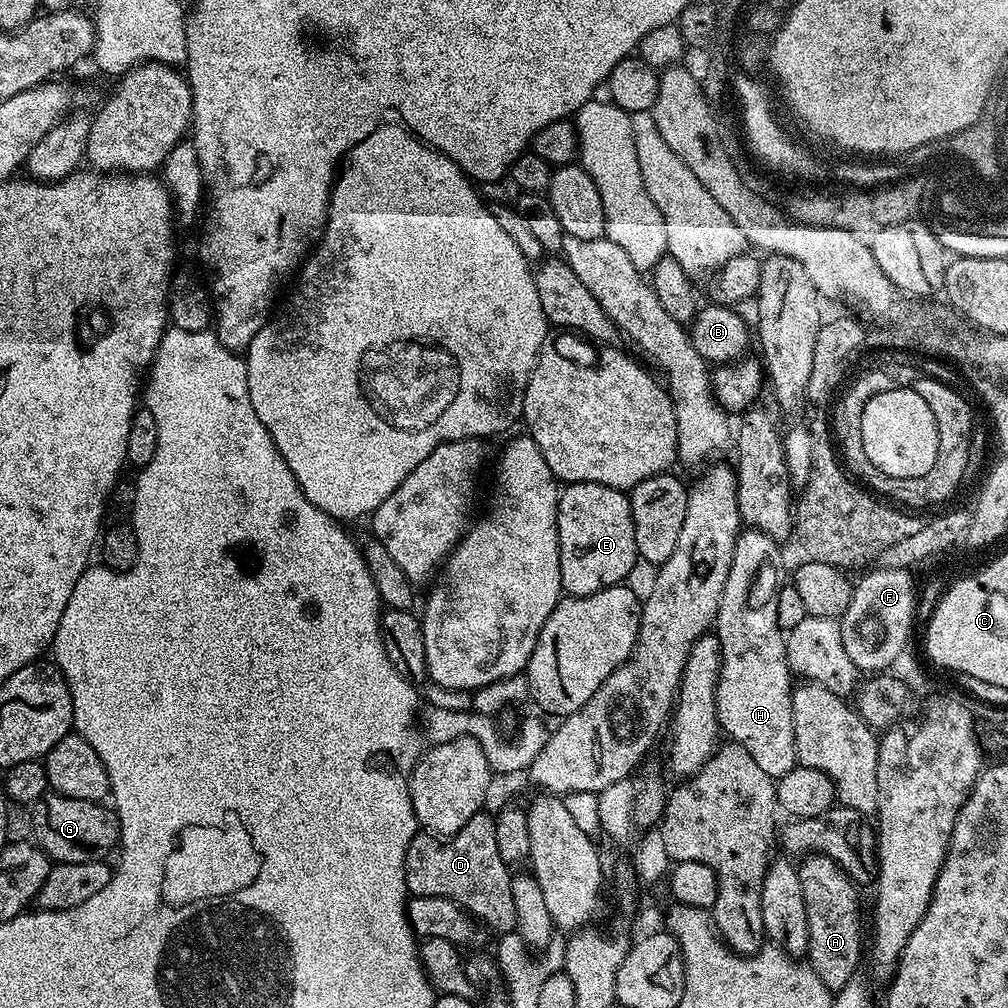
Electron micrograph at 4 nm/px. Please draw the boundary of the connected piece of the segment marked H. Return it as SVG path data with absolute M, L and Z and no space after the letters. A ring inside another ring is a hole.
M745 527L734 546L734 558L730 562L730 574L726 574L726 590L722 590L722 602L718 606L718 614L714 625L714 634L720 643L720 677L716 683L716 721L720 723L723 735L731 743L740 744L754 758L754 762L761 770L766 770L773 778L785 776L787 772L797 767L796 747L794 746L794 714L792 713L792 690L794 687L794 673L788 667L788 642L785 629L778 626L778 594L784 588L784 556L780 553L781 545L773 536L761 532L759 528Z

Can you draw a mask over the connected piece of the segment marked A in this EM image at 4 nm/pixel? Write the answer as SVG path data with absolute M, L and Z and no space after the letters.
M809 854L799 861L798 871L802 882L802 898L806 898L806 922L810 926L807 963L822 978L822 986L835 994L857 975L856 967L860 964L860 896L852 877L840 869L829 856Z

